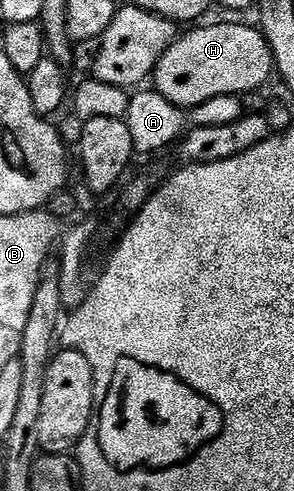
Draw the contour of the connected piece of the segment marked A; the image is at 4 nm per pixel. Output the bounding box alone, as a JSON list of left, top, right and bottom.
[126,88,246,155]

